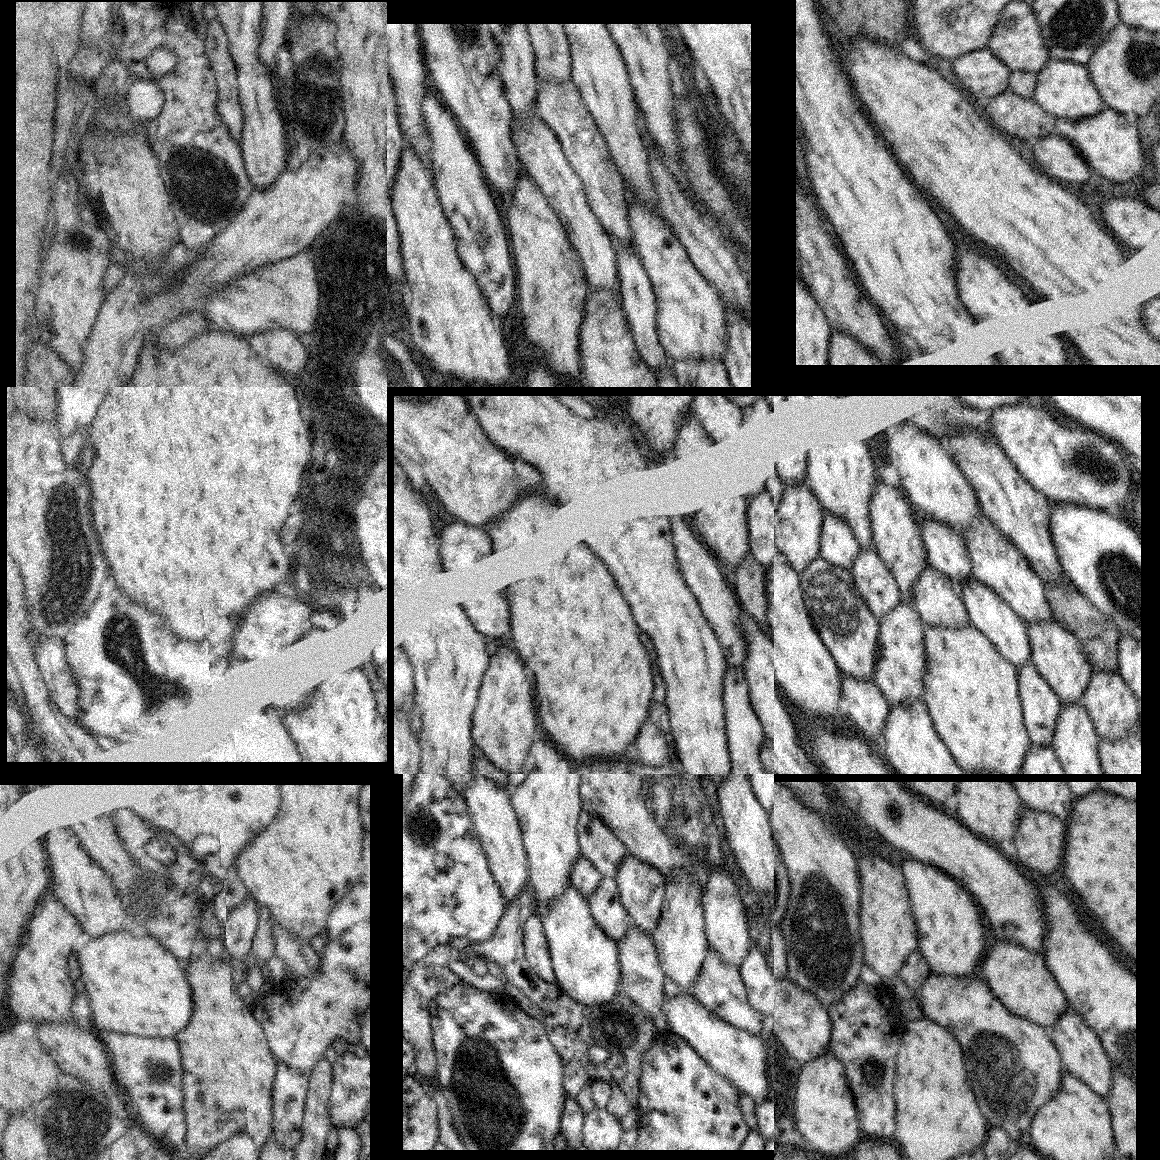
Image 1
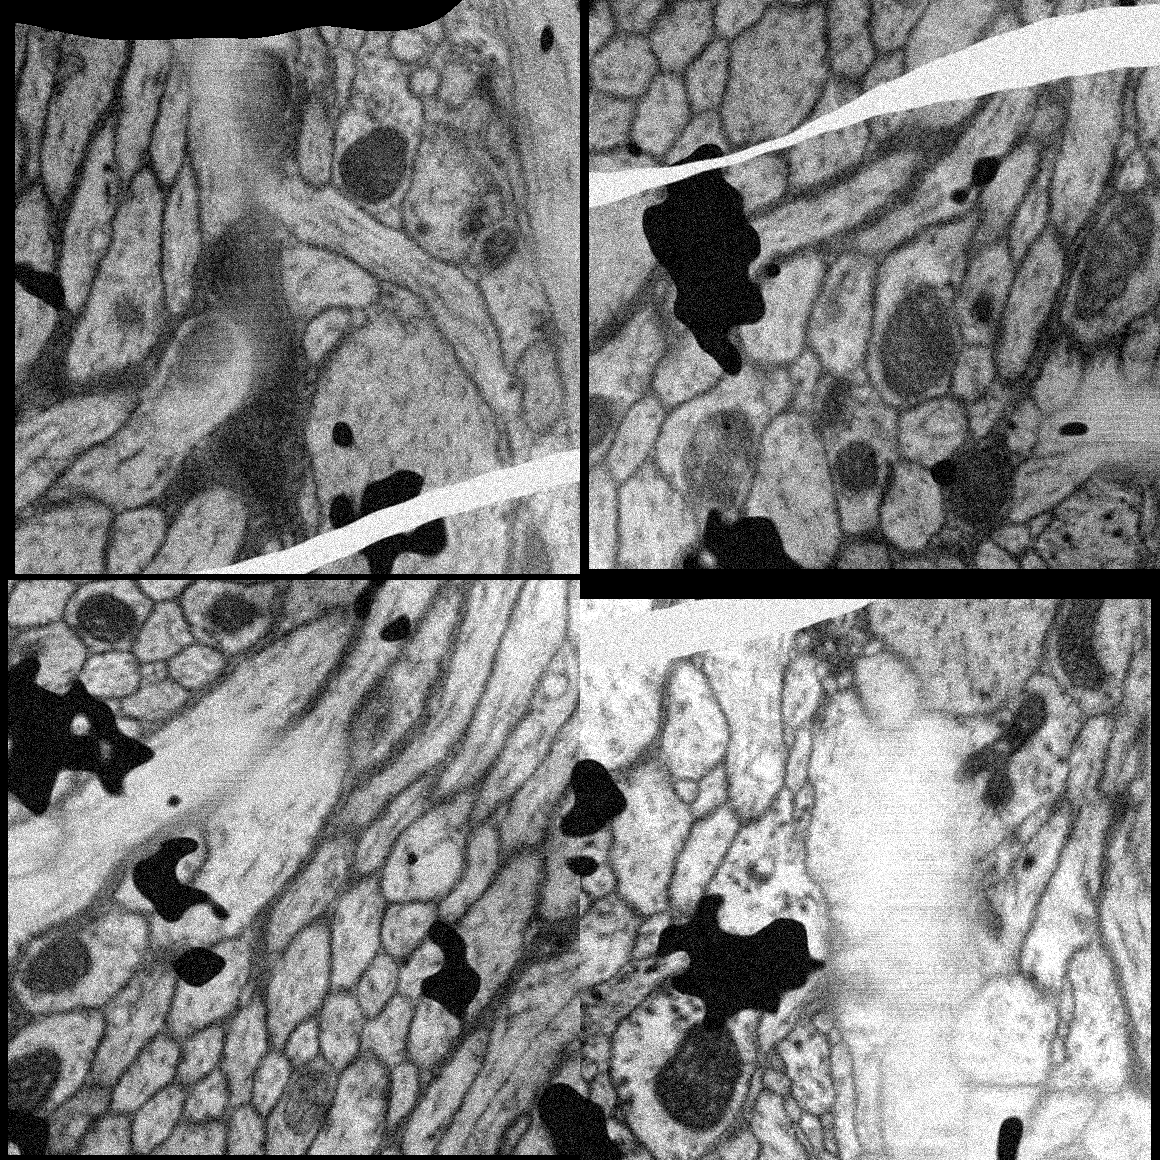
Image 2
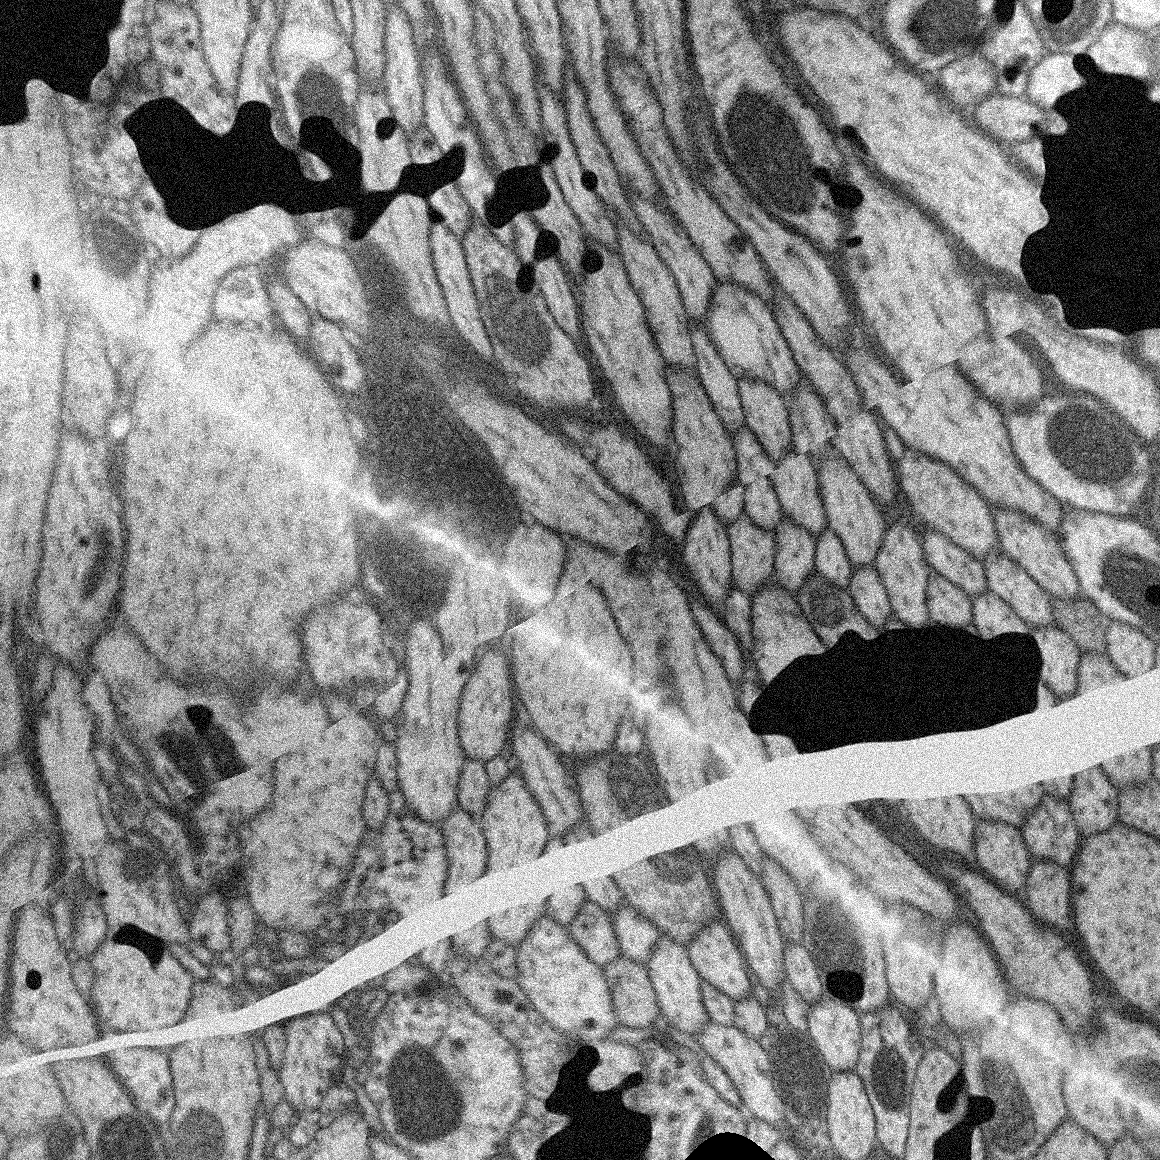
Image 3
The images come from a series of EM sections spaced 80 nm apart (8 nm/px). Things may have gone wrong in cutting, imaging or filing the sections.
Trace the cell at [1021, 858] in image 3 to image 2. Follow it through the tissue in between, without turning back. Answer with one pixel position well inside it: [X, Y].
[754, 183]

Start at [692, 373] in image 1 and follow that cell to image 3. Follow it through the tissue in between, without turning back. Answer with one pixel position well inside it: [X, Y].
[766, 413]

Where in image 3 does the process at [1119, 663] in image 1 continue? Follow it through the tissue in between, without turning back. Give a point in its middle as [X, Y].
[1132, 654]

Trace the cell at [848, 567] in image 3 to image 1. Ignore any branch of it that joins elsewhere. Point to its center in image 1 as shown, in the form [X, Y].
[838, 545]

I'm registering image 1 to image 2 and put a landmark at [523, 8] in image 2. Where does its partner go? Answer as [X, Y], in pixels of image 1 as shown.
[57, 20]

